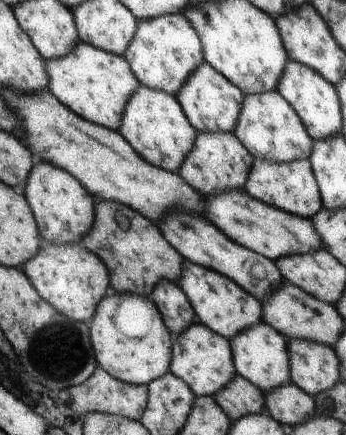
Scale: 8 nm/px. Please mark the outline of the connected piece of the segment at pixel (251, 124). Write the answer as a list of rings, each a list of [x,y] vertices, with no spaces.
[[[277,90],[245,95],[240,120],[233,134],[241,139],[254,158],[279,163],[308,159],[315,141],[300,115]]]

